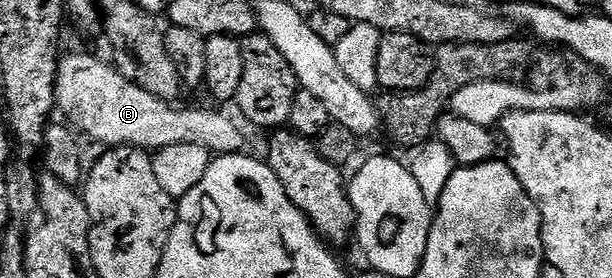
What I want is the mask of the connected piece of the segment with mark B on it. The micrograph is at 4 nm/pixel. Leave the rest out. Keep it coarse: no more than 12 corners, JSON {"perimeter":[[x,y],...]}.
{"perimeter":[[92,54],[61,57],[59,113],[101,147],[245,149],[216,110],[179,110]]}

